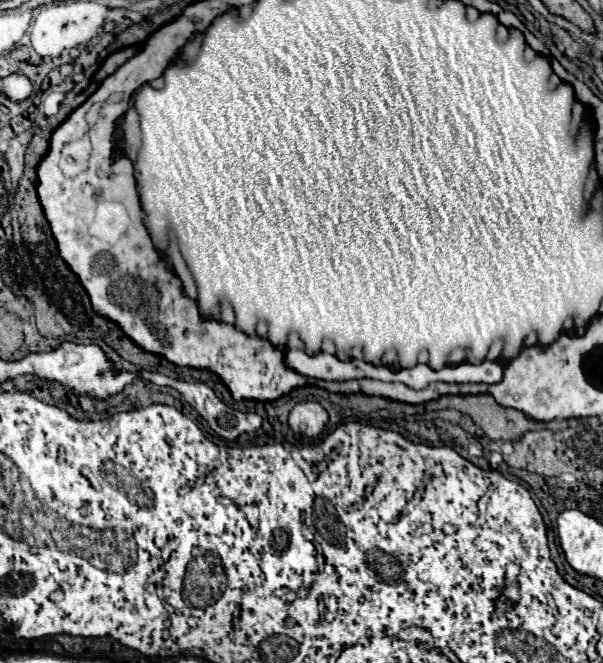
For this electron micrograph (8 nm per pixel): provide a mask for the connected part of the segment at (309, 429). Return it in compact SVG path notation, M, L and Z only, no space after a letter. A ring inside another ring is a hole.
M301 402L289 414L289 426L301 436L317 436L327 424L327 412L319 402Z

